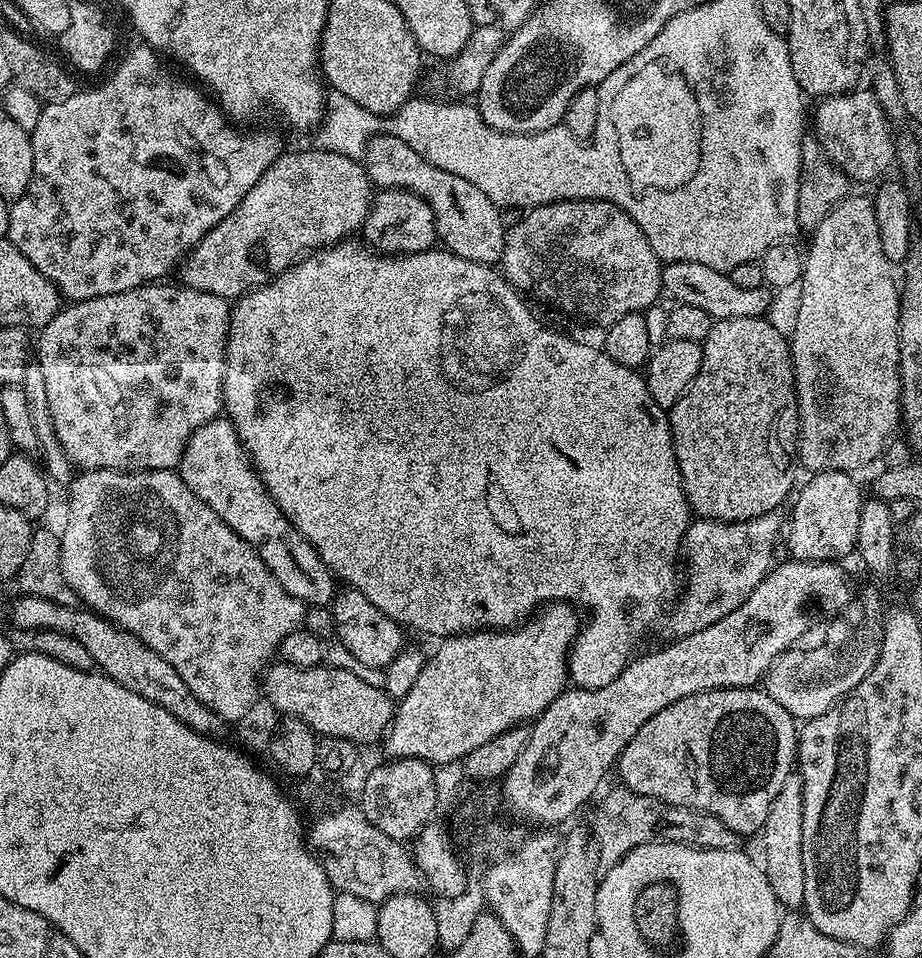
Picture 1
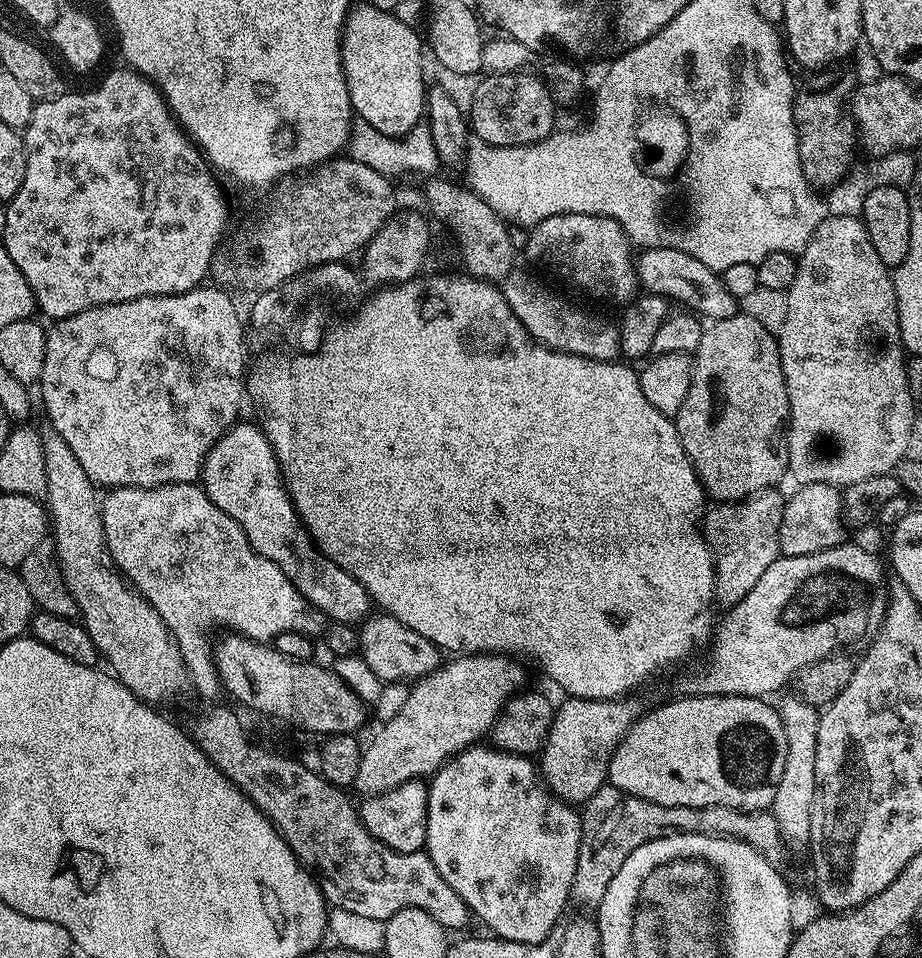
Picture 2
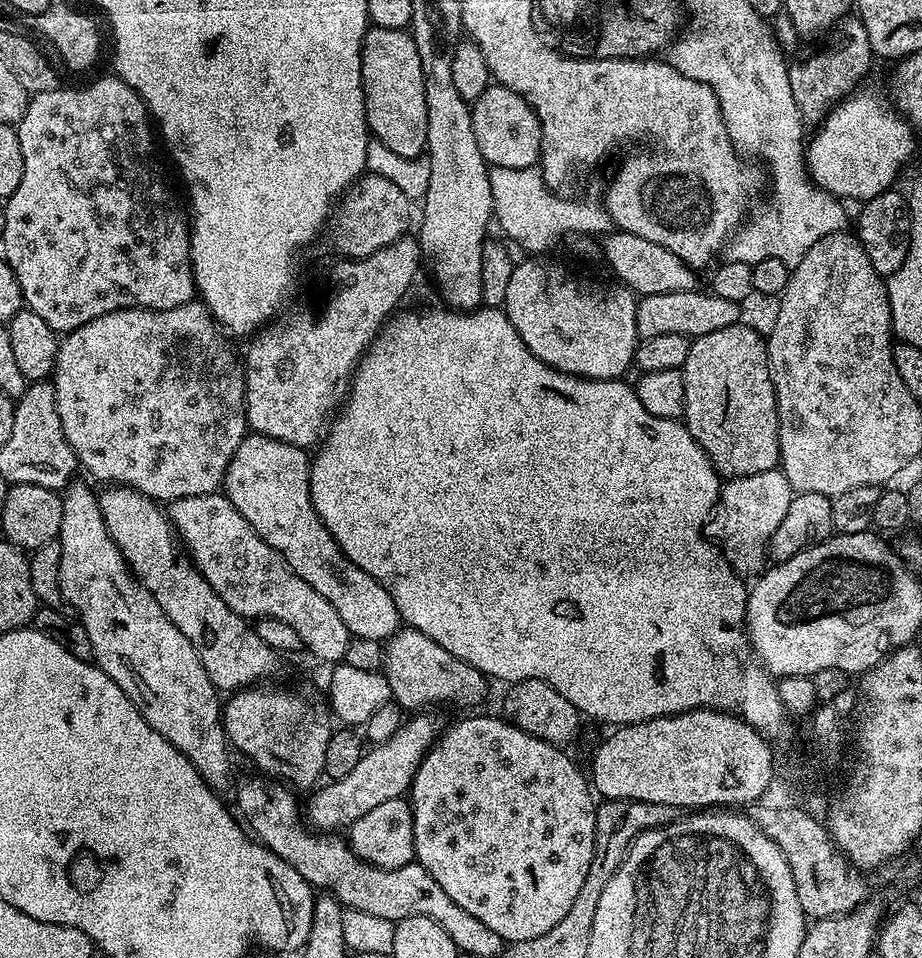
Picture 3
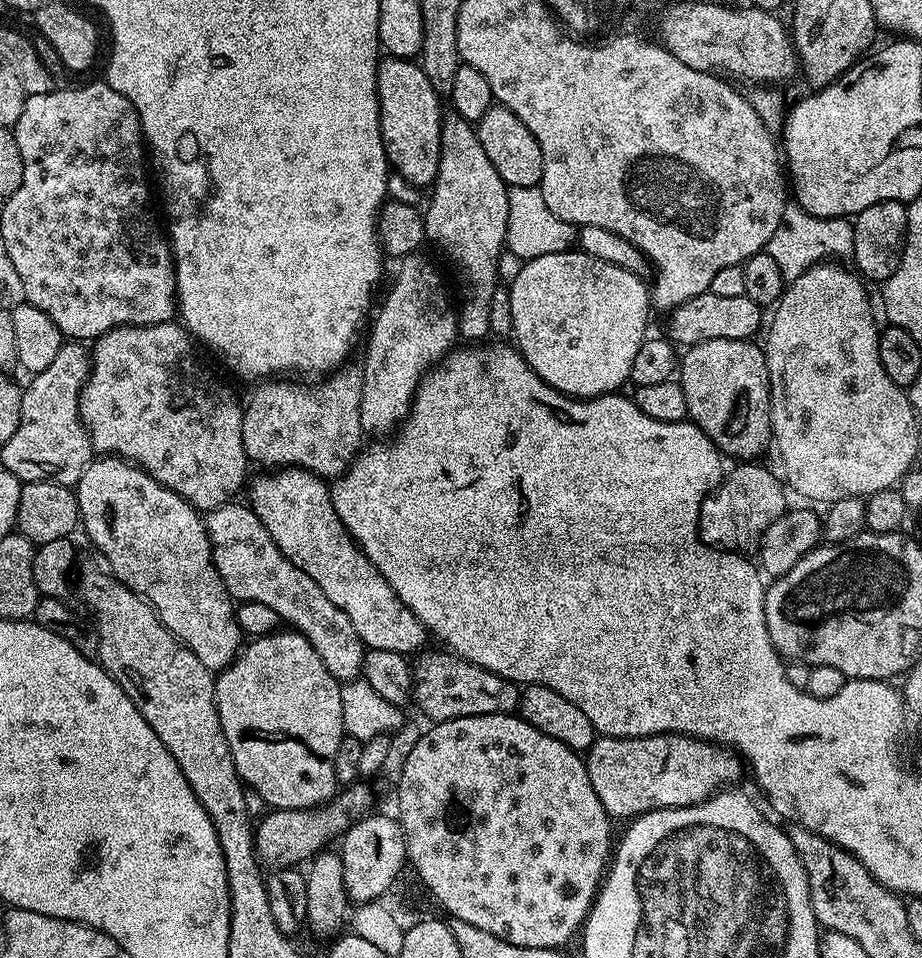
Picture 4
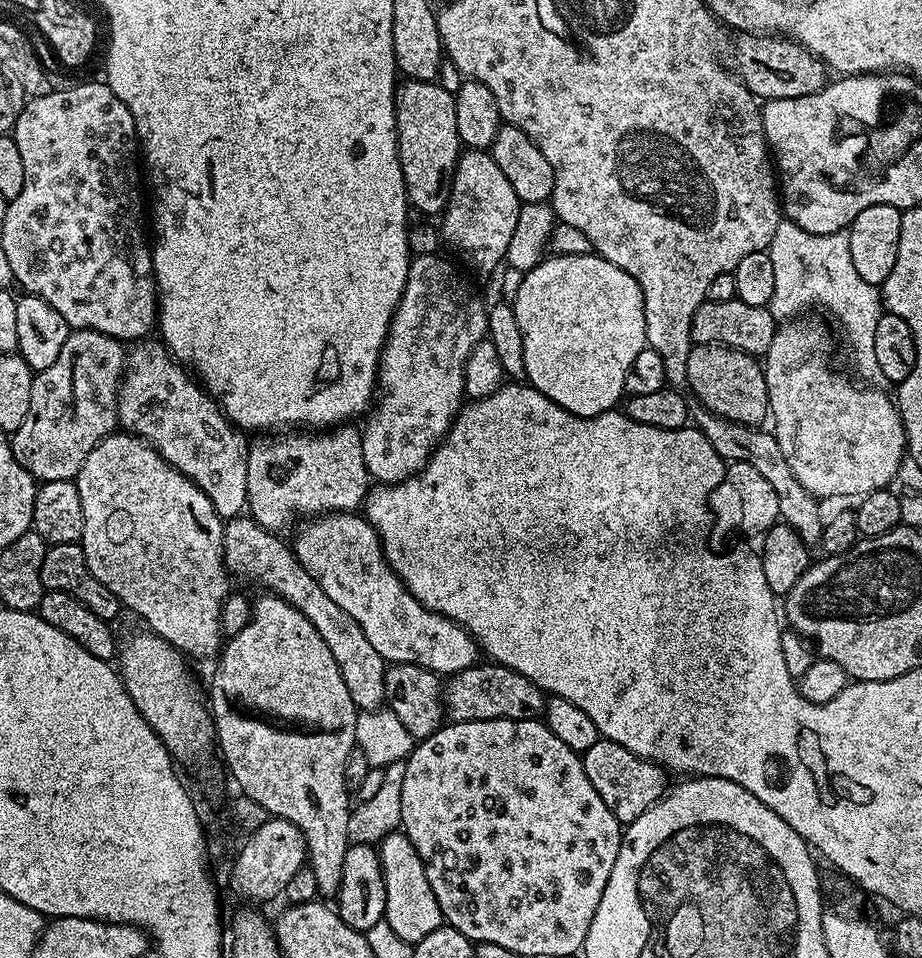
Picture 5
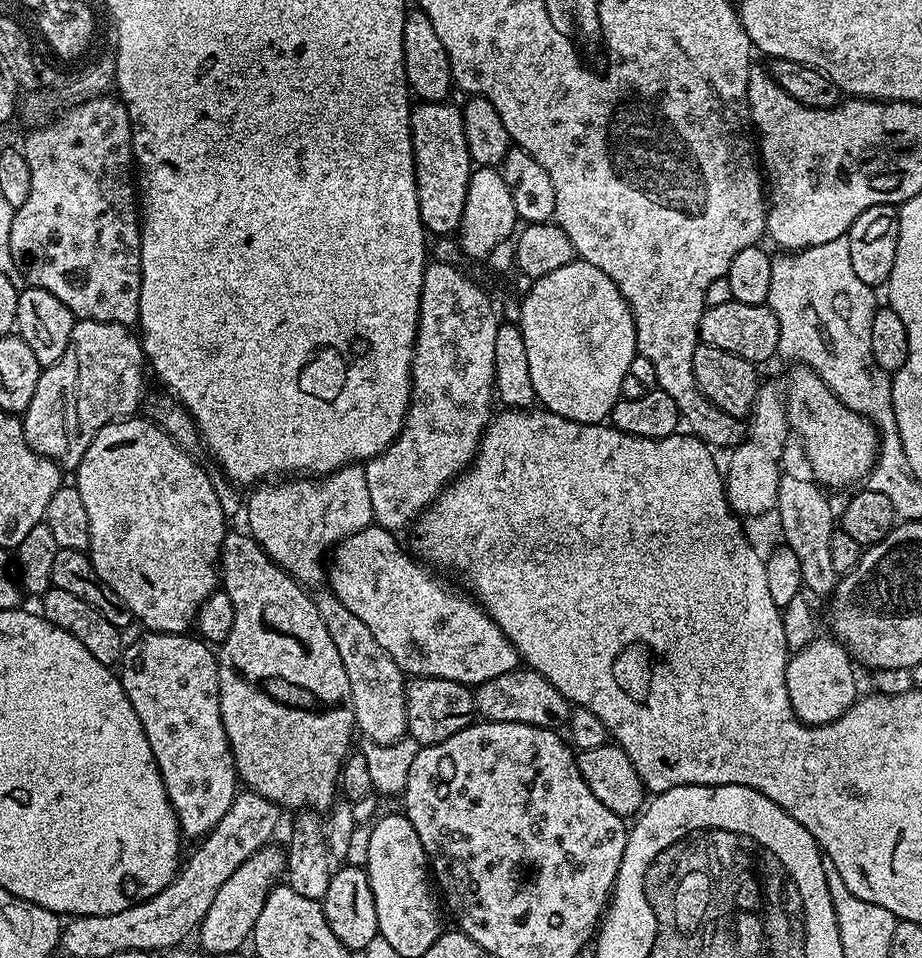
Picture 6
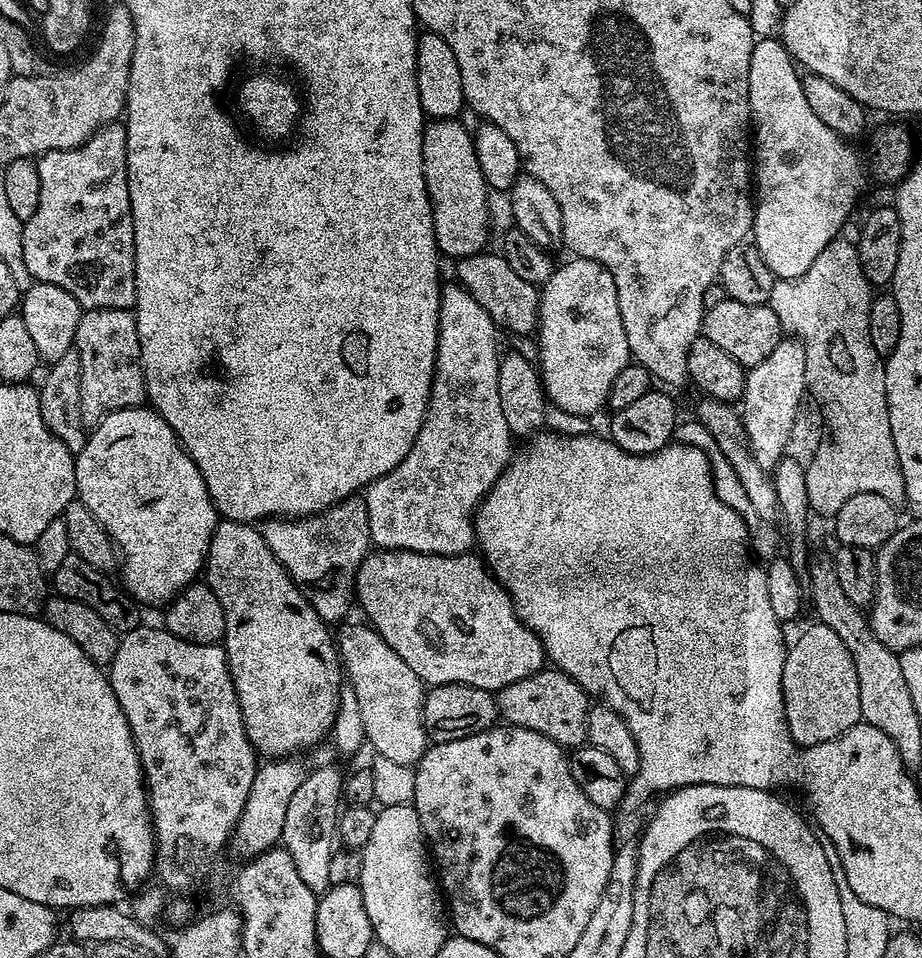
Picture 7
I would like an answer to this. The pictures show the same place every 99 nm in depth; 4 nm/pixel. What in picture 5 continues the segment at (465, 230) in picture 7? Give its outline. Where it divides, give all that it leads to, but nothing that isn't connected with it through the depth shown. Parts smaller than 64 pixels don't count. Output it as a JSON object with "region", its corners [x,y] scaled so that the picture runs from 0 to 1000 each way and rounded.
{"region":[[[439,82],[430,90],[430,143],[440,190],[443,212],[464,225],[476,227],[485,215],[495,168],[501,160],[497,123],[492,123],[492,96],[467,84]]]}

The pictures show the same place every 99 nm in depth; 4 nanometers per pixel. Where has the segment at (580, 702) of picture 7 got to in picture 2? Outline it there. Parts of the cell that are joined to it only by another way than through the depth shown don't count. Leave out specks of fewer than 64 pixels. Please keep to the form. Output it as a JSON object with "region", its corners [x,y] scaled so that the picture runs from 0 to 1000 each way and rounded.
{"region":[[[403,641],[389,652],[390,674],[388,684],[401,695],[409,708],[418,712],[450,712],[465,706],[479,692],[478,677],[466,671],[458,662],[436,653],[432,645],[420,641]]]}

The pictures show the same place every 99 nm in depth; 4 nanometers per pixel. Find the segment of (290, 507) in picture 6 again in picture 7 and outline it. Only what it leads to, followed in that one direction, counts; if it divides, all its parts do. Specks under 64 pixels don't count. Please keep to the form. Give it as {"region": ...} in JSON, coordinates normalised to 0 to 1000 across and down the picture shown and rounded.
{"region":[[[394,517],[376,518],[361,530],[341,539],[292,541],[285,544],[284,556],[297,582],[330,617],[351,650],[360,653],[372,648],[386,620],[386,596],[401,575],[401,541],[397,538]]]}

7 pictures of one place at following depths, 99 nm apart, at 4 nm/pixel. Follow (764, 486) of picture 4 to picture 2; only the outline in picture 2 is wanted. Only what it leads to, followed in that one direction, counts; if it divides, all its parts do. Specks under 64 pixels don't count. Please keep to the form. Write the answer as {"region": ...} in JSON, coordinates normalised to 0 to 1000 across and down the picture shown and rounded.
{"region":[[[845,513],[820,514],[807,522],[781,524],[769,529],[761,540],[761,554],[768,573],[772,575],[772,586],[777,589],[777,626],[785,629],[785,633],[799,630],[813,616],[818,616],[822,603],[831,599],[841,585],[845,585],[846,575],[846,550],[848,549],[848,537],[850,535],[851,519],[845,518]]]}

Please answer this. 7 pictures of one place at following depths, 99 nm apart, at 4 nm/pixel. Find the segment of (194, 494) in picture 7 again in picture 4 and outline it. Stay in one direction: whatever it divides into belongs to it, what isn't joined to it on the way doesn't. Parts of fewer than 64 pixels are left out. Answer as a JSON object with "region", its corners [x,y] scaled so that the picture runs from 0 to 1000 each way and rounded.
{"region":[[[114,475],[112,478],[101,479],[100,483],[95,485],[94,491],[89,495],[89,499],[80,507],[80,513],[82,515],[82,523],[87,529],[89,555],[91,551],[97,566],[113,579],[114,587],[112,586],[112,588],[115,590],[116,596],[120,597],[126,604],[130,605],[141,616],[149,618],[161,630],[164,630],[165,635],[171,641],[174,648],[211,683],[215,691],[219,691],[219,695],[227,697],[231,704],[238,703],[240,699],[251,695],[253,689],[260,684],[260,678],[266,671],[267,665],[260,659],[260,654],[256,648],[256,630],[251,620],[245,616],[245,612],[234,594],[234,588],[230,581],[230,567],[226,561],[226,549],[222,540],[218,538],[205,522],[197,521],[193,516],[189,516],[189,511],[176,507],[162,493],[156,492],[155,489],[140,481],[131,480],[128,476]]]}

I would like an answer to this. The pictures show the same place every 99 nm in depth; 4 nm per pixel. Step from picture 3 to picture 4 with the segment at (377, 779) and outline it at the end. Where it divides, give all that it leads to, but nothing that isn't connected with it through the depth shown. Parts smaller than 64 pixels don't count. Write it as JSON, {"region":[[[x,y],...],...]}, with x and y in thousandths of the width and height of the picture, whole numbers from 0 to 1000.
{"region":[[[398,817],[379,818],[354,839],[343,843],[302,843],[292,847],[286,857],[275,864],[278,892],[283,903],[292,907],[321,906],[325,901],[337,899],[339,894],[352,888],[356,881],[368,878],[382,859],[400,847],[403,839],[403,827]]]}

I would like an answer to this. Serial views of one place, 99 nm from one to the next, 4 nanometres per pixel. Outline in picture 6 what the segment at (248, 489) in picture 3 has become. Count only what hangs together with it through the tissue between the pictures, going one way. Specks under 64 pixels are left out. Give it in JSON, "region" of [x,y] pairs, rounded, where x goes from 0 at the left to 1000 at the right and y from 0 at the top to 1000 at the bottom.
{"region":[[[411,549],[380,557],[380,562],[370,564],[359,577],[354,610],[367,628],[371,628],[380,641],[385,641],[401,657],[401,662],[406,662],[406,670],[410,670],[410,674],[414,674],[414,678],[427,687],[435,701],[444,707],[484,708],[498,714],[520,716],[531,712],[531,708],[540,708],[540,704],[549,704],[562,696],[564,685],[526,635],[511,621],[502,622],[477,606],[473,602],[476,600],[461,592],[450,579],[441,580],[430,563],[431,556]]]}

